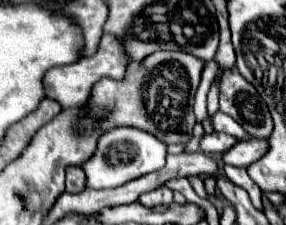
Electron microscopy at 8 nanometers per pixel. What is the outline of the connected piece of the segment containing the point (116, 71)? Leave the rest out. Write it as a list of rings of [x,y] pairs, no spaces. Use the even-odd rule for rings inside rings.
[[[104,35],[96,55],[82,57],[78,63],[54,67],[44,75],[46,97],[58,101],[64,109],[80,107],[90,99],[90,91],[92,91],[94,83],[98,83],[102,77],[120,79],[122,75],[126,75],[126,65],[130,65],[130,57],[126,57],[126,49],[122,49],[122,43],[114,35]]]

